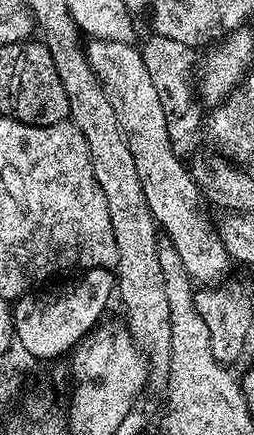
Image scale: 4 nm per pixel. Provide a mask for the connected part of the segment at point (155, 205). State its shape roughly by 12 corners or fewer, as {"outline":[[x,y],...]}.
{"outline":[[133,42],[85,46],[194,283],[231,267]]}

